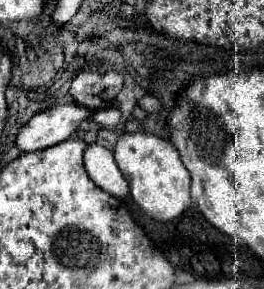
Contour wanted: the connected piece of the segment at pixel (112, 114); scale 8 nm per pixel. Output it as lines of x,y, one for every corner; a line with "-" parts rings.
113,106
95,111
95,119
97,119
99,123
105,123
105,125
113,125
113,123
119,122
119,118
121,118
121,112

